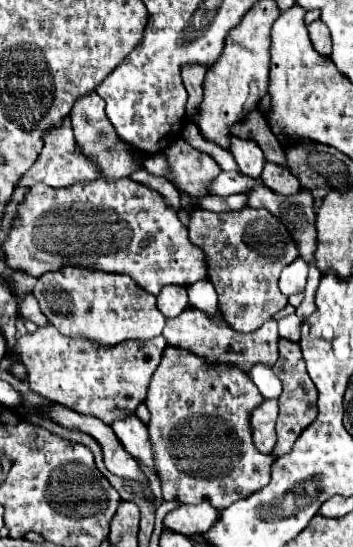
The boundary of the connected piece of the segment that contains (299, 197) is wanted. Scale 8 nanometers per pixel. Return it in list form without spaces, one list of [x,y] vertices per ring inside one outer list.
[[[256,187],[252,193],[248,193],[248,205],[260,209],[268,209],[274,213],[274,217],[282,219],[286,229],[292,233],[292,239],[296,245],[300,245],[300,257],[310,263],[314,259],[316,251],[316,213],[314,213],[314,201],[312,193],[308,189],[302,189],[294,195],[280,197],[278,193],[272,193],[272,189]]]

